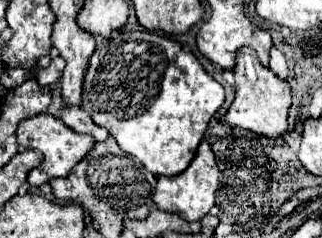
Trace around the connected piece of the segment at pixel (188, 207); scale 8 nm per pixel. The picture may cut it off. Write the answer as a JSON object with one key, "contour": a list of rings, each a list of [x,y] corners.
{"contour":[[[202,141],[196,151],[196,157],[192,159],[186,171],[174,177],[162,177],[162,175],[158,177],[158,185],[156,185],[152,199],[162,211],[176,213],[184,221],[200,221],[214,207],[216,189],[218,189],[218,165],[216,165],[216,159],[214,159],[214,153],[208,141]]]}

